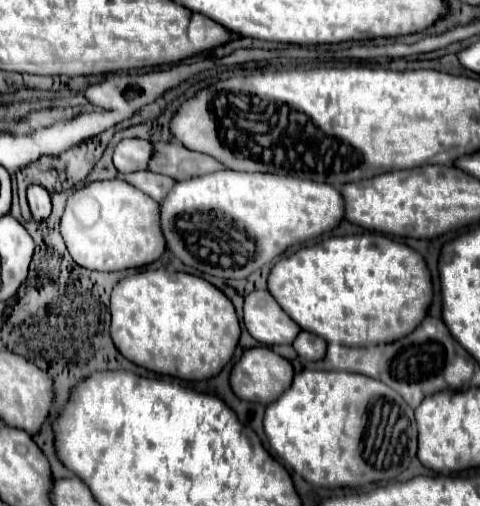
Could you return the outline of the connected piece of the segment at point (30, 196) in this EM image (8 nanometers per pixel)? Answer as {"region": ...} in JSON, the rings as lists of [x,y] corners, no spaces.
{"region":[[[29,185],[27,187],[27,201],[29,201],[29,207],[31,207],[31,213],[35,219],[45,219],[49,217],[51,213],[51,199],[49,199],[49,193],[43,185]]]}

